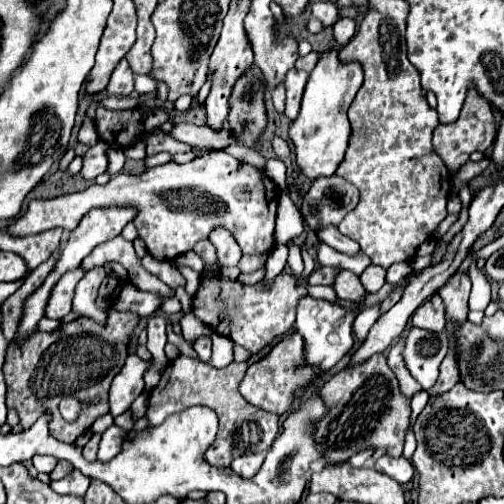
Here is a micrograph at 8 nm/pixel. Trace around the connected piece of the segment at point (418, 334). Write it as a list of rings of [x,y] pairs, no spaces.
[[[413,327],[405,337],[403,361],[409,373],[419,381],[423,389],[433,387],[439,375],[439,365],[447,353],[447,337],[443,333],[429,333]]]

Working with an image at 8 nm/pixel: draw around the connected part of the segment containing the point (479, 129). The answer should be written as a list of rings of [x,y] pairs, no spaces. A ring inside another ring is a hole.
[[[471,91],[467,95],[465,107],[463,107],[459,119],[455,123],[451,123],[451,125],[439,125],[435,129],[435,133],[433,133],[433,149],[443,159],[447,169],[455,175],[461,169],[461,165],[465,165],[469,161],[469,155],[473,151],[483,153],[487,147],[493,145],[495,133],[497,133],[497,129],[495,129],[495,113],[493,113],[493,109],[489,107],[489,103],[483,97],[479,97],[475,91]]]

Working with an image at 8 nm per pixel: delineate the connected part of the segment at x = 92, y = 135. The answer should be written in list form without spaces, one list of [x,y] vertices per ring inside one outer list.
[[[85,117],[83,120],[83,123],[80,127],[80,130],[78,132],[78,142],[83,144],[90,144],[90,146],[93,146],[98,141],[98,135],[95,130],[94,121],[89,118]]]

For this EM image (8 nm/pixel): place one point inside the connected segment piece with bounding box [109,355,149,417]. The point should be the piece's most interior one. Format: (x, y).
(127, 386)

